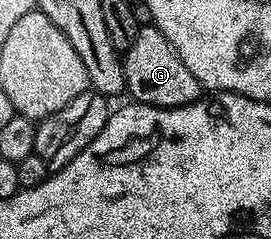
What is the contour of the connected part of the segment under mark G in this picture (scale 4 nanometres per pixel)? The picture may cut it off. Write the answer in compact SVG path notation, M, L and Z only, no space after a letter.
M145 24L138 31L138 39L123 54L124 84L126 93L133 102L141 105L153 105L159 109L177 109L199 101L202 87L198 79L186 67L183 59L176 54L176 48L166 39L166 35L155 25Z

